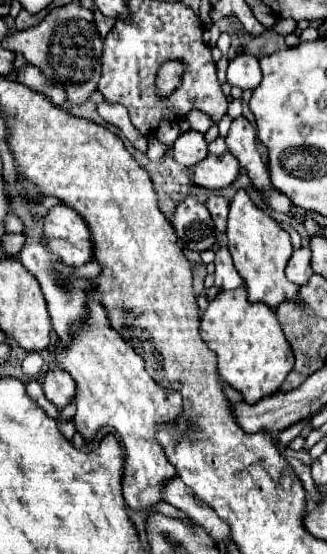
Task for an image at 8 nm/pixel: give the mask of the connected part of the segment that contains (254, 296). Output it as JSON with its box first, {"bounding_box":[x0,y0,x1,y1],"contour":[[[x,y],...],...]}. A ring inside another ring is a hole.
{"bounding_box":[226,190,300,308],"contour":[[[238,190],[230,202],[226,236],[234,266],[246,282],[250,302],[264,302],[270,308],[278,308],[282,302],[300,302],[300,286],[290,282],[284,274],[284,268],[292,256],[290,234],[284,232],[264,210],[256,208],[244,190]]]}

